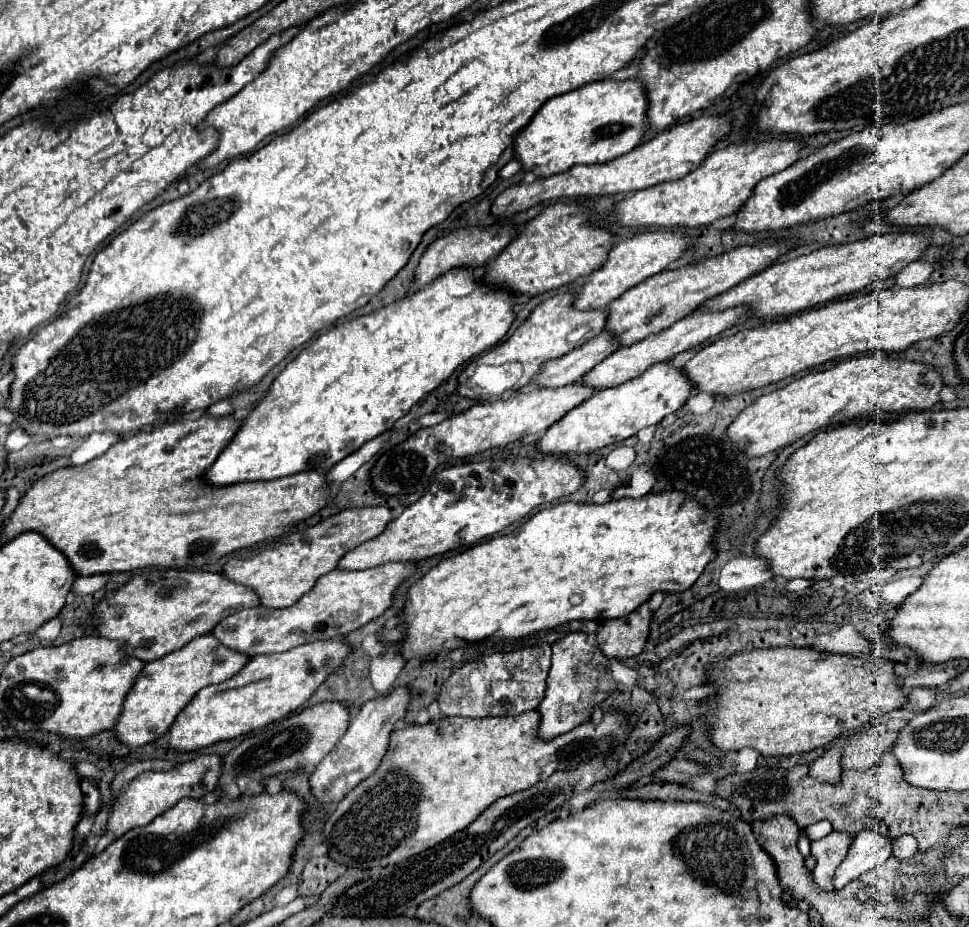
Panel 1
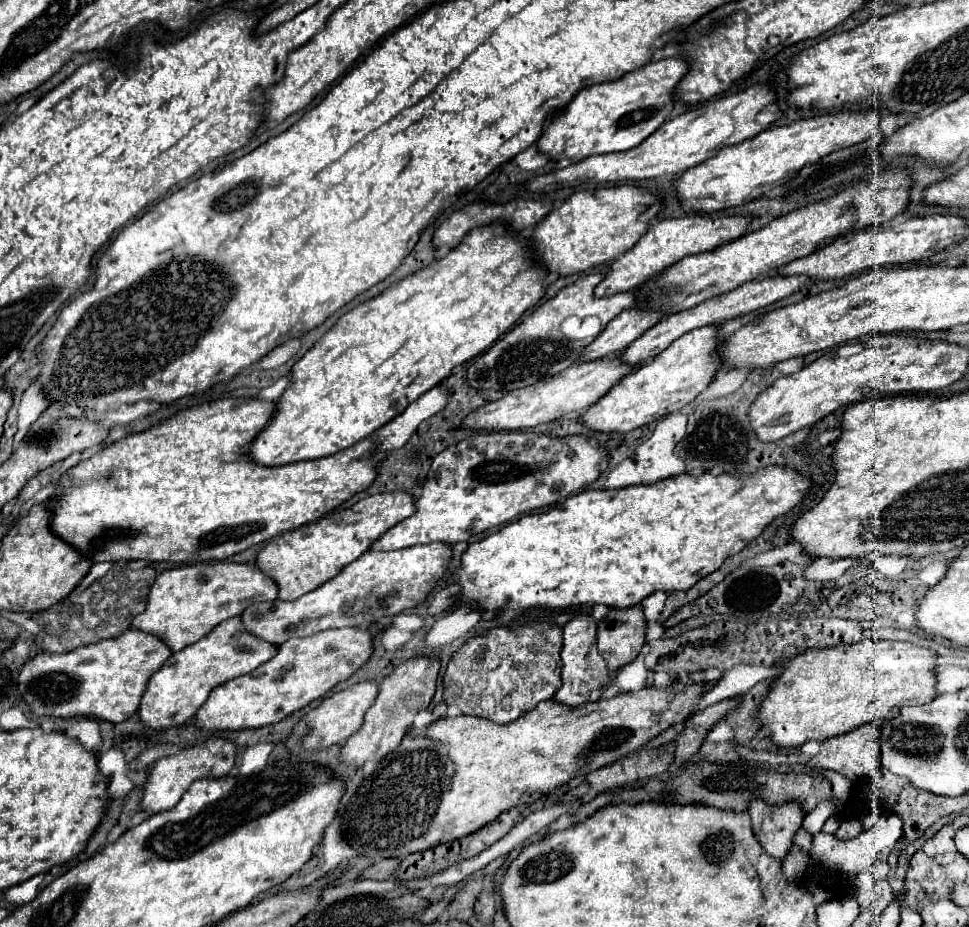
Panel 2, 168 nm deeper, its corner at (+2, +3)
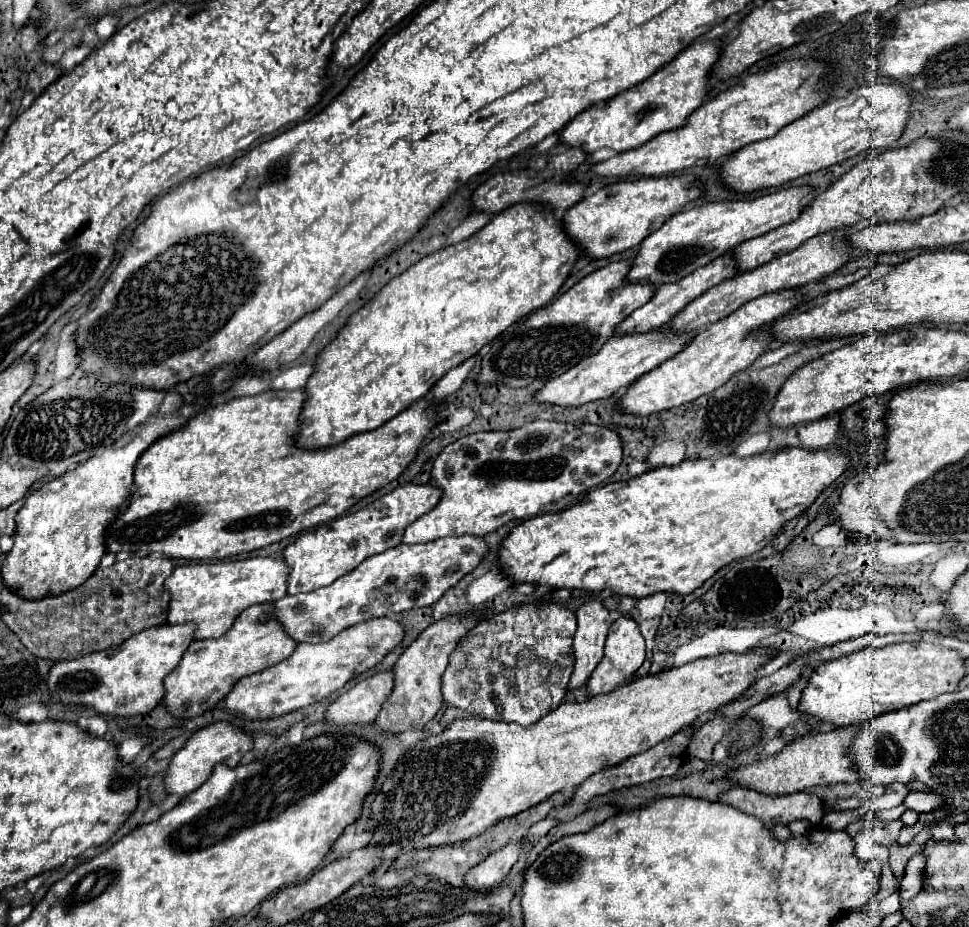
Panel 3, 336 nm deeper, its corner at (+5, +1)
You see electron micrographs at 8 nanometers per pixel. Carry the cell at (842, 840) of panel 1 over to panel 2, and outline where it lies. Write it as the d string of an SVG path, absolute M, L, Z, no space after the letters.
M845 819L845 821L841 821L835 837L841 839L841 841L847 841L847 839L857 837L861 831L863 829L861 829L861 821L859 819Z

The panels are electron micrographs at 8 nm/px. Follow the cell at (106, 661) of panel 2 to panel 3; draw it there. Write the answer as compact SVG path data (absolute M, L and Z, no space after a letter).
M166 623L166 625L162 625L162 627L144 629L142 633L134 635L134 637L128 639L128 641L124 641L124 643L122 643L120 647L116 647L116 649L106 649L106 651L100 651L100 653L90 653L90 655L84 655L84 657L78 657L78 659L70 659L70 661L58 661L58 663L54 663L54 667L50 669L50 677L48 677L50 695L52 695L54 699L62 701L62 703L72 703L72 705L80 705L80 703L82 703L82 705L90 705L90 707L94 707L98 713L104 713L104 715L122 715L122 717L130 717L130 715L150 713L150 711L162 701L162 697L164 697L164 677L166 677L168 673L172 673L172 669L178 667L178 663L180 663L184 651L186 651L188 645L194 641L194 639L192 639L194 631L196 631L196 627L192 627L192 625L188 625L188 623L184 623L184 625L168 625L168 623Z

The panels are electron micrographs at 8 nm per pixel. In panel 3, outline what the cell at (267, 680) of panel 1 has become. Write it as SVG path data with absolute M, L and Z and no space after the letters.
M372 617L354 627L344 629L324 643L298 643L292 657L268 667L264 673L254 673L240 679L226 697L226 709L244 719L270 719L302 709L330 697L342 689L352 677L372 669L394 647L400 645L404 627L394 617Z

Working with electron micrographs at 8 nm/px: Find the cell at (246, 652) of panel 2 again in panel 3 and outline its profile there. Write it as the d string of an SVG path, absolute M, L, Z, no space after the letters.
M260 603L248 607L234 621L232 629L226 635L218 639L198 639L186 649L180 665L164 679L166 695L162 703L172 715L182 719L202 715L204 711L220 703L230 693L236 681L246 675L260 673L266 667L272 667L284 657L292 655L298 643L286 635L280 623L276 623L276 617L272 615L272 605L274 603Z

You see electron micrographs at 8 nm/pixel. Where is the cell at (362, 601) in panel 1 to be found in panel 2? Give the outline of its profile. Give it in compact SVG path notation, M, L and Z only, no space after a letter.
M441 543L415 545L403 551L367 551L349 563L339 575L297 601L275 599L269 603L249 605L241 613L241 621L251 635L279 647L291 637L307 637L333 627L355 627L379 617L391 617L419 605L427 597L445 573L449 557L449 545Z

